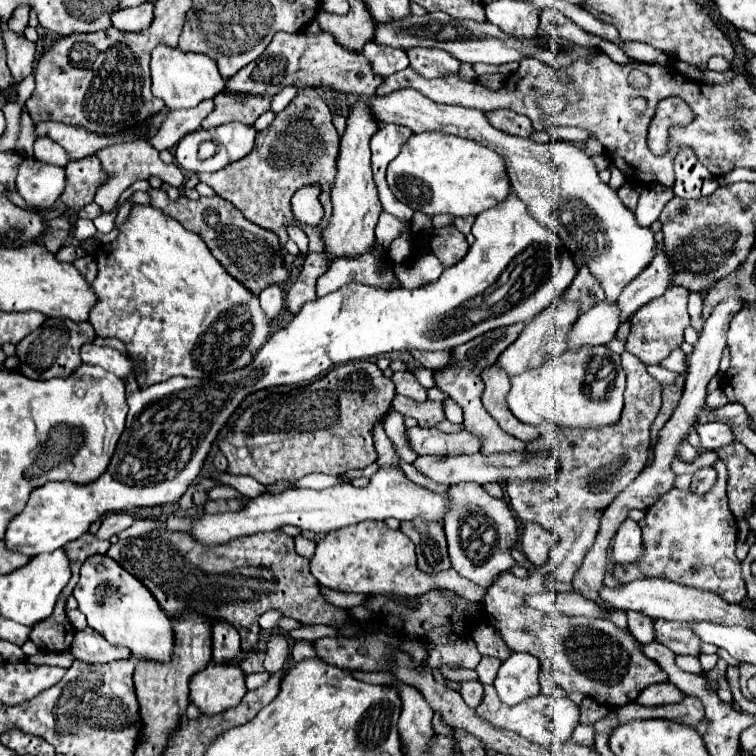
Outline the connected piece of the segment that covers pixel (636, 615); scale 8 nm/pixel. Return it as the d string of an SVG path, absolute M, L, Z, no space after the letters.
M628 612L628 626L632 636L638 642L652 642L654 640L654 628L652 628L652 618L640 614L640 612Z

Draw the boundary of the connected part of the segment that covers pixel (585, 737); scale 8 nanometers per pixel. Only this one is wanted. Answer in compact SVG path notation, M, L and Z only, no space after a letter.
M578 726L574 730L574 742L582 744L582 746L594 746L594 738L596 738L596 730L594 726Z

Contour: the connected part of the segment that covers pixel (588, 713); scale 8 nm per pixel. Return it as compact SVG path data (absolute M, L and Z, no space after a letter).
M584 698L580 704L580 712L582 712L580 720L600 720L608 714L608 708L596 704L596 700L592 700L592 698Z

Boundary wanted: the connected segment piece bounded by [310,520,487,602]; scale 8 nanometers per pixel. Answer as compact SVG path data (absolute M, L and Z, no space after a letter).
M364 520L356 526L348 526L336 532L330 532L324 536L324 540L318 542L316 554L310 560L310 572L312 576L332 588L342 592L358 592L358 594L380 594L380 592L396 592L406 596L418 596L430 588L446 588L452 592L458 592L460 596L482 602L487 589L460 576L454 568L438 572L438 574L426 574L416 566L416 554L414 544L404 536L400 530L388 528L384 522Z

